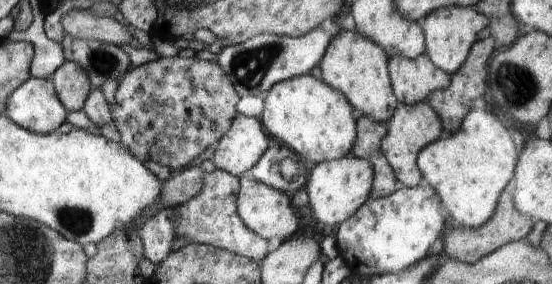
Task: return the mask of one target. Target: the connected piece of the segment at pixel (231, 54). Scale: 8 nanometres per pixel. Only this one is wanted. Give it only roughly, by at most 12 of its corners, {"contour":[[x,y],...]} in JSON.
{"contour":[[338,30],[260,33],[216,63],[240,98],[309,74]]}

